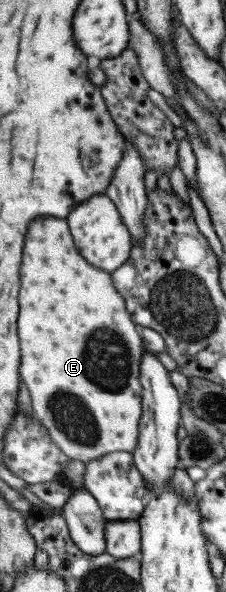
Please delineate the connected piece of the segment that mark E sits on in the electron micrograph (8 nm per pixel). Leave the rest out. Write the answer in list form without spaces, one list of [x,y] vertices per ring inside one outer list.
[[[38,217],[27,223],[24,245],[22,245],[22,265],[20,265],[20,291],[18,291],[18,339],[20,339],[20,377],[26,385],[31,401],[31,413],[47,431],[52,443],[70,460],[86,463],[108,453],[132,453],[138,437],[138,422],[141,416],[139,365],[143,354],[142,339],[136,324],[125,310],[122,296],[112,285],[109,272],[94,269],[88,265],[72,245],[72,237],[66,227],[67,221],[56,217]]]

